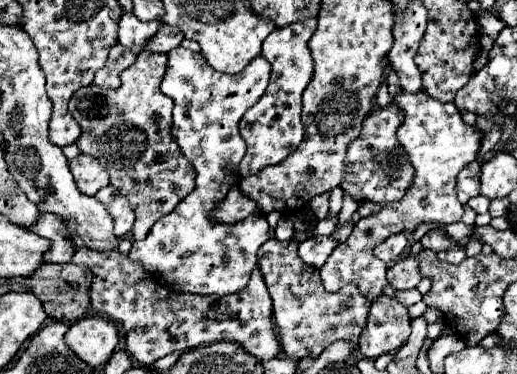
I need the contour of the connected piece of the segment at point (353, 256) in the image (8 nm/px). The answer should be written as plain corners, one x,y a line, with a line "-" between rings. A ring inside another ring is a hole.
421,91
399,93
395,97
395,103
399,103
399,109
405,115
403,125
397,131
397,137
403,149
407,151
411,165
415,167
415,181
401,201
387,203
379,213
363,217
353,227
351,237
329,255
327,263
321,267
321,279
325,289
331,293
339,291
343,285
357,283
361,293
367,293
367,297
371,297
373,301
375,297
381,295
381,289
387,283
385,277
387,265
377,257
373,257
373,249
379,243
383,243
393,233
401,233
405,229
413,231
417,225
427,221
443,225
461,221
463,207
457,201
455,185
459,171
477,159
483,139
479,129
475,125
467,125
453,103
443,105
439,101
433,101
431,97
427,97
427,93

